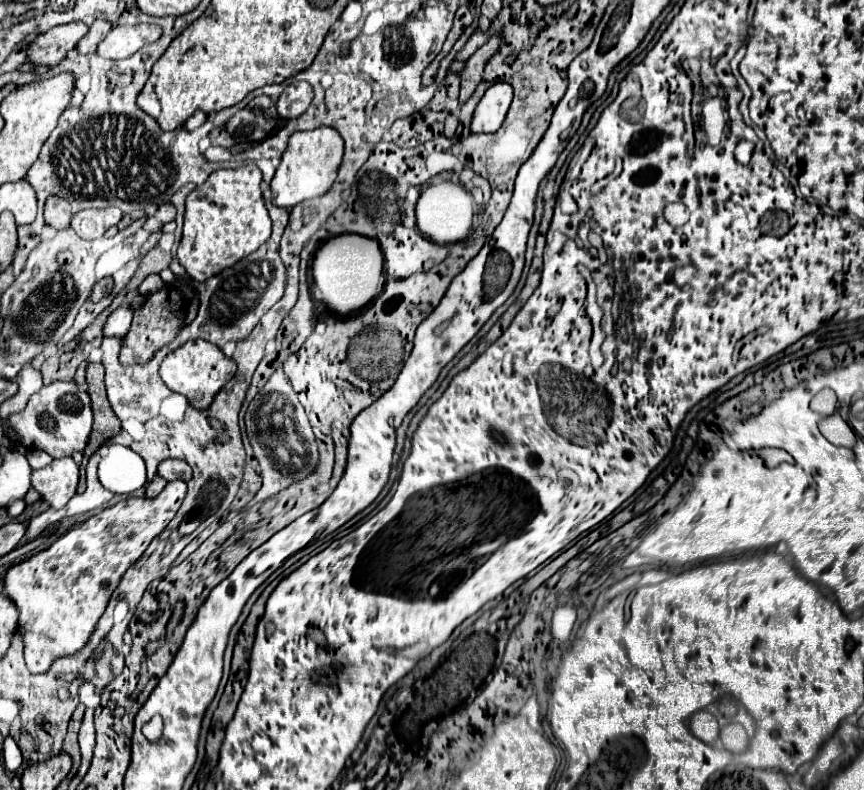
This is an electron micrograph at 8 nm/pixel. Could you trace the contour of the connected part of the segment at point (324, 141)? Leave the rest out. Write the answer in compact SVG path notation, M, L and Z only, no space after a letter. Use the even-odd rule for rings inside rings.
M319 127L313 131L305 131L305 133L301 133L301 131L293 133L289 139L289 145L281 157L281 165L277 167L275 177L271 179L273 203L277 207L291 209L305 199L325 195L337 177L341 159L343 159L343 139L335 129Z

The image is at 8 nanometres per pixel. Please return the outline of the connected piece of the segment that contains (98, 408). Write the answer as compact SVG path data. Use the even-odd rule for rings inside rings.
M89 363L87 365L87 393L91 395L93 401L93 415L95 415L95 423L93 423L93 431L89 435L89 443L85 447L85 459L87 461L105 441L109 441L111 437L115 437L121 431L121 421L117 419L117 415L113 413L107 393L105 393L105 383L103 383L103 365L101 363Z

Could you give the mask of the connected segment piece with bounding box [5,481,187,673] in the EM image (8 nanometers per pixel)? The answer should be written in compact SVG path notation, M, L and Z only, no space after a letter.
M171 481L153 499L129 497L125 501L119 501L117 505L107 507L101 513L93 515L81 527L75 527L65 535L61 535L49 549L33 555L23 563L13 565L7 571L5 595L17 605L19 625L25 637L25 661L31 673L45 673L45 669L49 669L49 663L53 663L57 657L73 655L85 647L89 635L95 629L97 619L103 615L107 607L113 589L119 585L119 579L143 555L147 545L153 541L153 537L157 537L167 527L171 517L181 507L185 493L187 493L187 483Z

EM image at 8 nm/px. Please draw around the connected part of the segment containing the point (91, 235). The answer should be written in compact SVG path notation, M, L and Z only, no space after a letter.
M117 207L109 209L85 209L77 213L71 221L71 227L81 239L99 239L109 227L121 221L123 213Z

